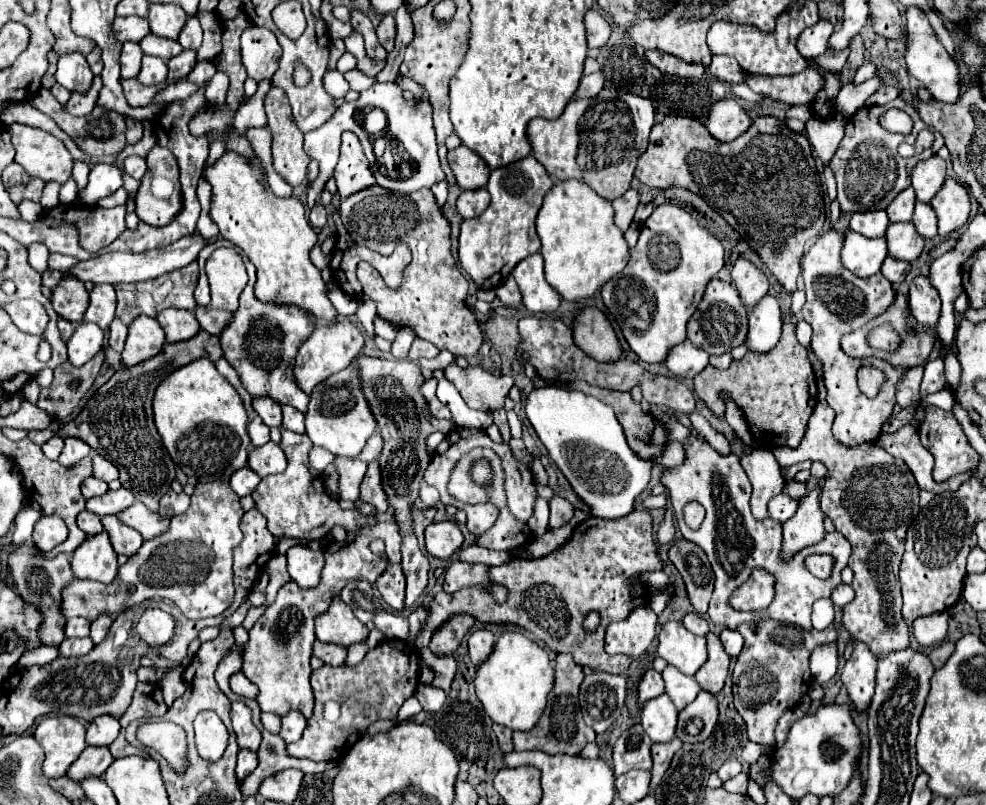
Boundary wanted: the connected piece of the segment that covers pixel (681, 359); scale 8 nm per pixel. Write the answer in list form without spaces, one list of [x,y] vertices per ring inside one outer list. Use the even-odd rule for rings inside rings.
[[[685,340],[679,346],[671,348],[671,352],[669,352],[667,360],[665,360],[665,366],[675,376],[695,378],[697,374],[701,374],[705,370],[707,360],[709,360],[709,354],[707,352],[703,352],[701,348],[693,346],[691,340]]]

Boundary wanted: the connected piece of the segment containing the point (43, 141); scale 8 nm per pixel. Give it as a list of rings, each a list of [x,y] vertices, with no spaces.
[[[27,124],[9,126],[11,142],[15,148],[15,162],[23,166],[29,176],[43,178],[45,182],[65,182],[71,176],[73,158],[59,138]]]

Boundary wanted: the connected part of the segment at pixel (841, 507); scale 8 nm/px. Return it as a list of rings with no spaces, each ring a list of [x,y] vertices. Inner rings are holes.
[[[821,400],[807,424],[807,432],[799,448],[773,450],[781,466],[797,462],[821,462],[827,466],[821,492],[821,510],[853,546],[849,568],[853,570],[855,598],[843,608],[841,626],[857,640],[865,642],[875,656],[909,646],[911,630],[901,618],[901,586],[899,562],[905,548],[905,534],[919,512],[919,488],[903,460],[893,458],[877,444],[843,448],[831,434],[833,410]]]

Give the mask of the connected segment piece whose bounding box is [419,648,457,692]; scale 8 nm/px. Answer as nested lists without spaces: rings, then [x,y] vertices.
[[[421,648],[419,650],[419,656],[421,656],[421,666],[427,666],[435,672],[435,680],[433,680],[433,686],[449,692],[449,686],[451,686],[451,680],[455,678],[455,670],[457,670],[457,662],[451,654],[447,656],[437,656],[433,654],[429,648]]]

